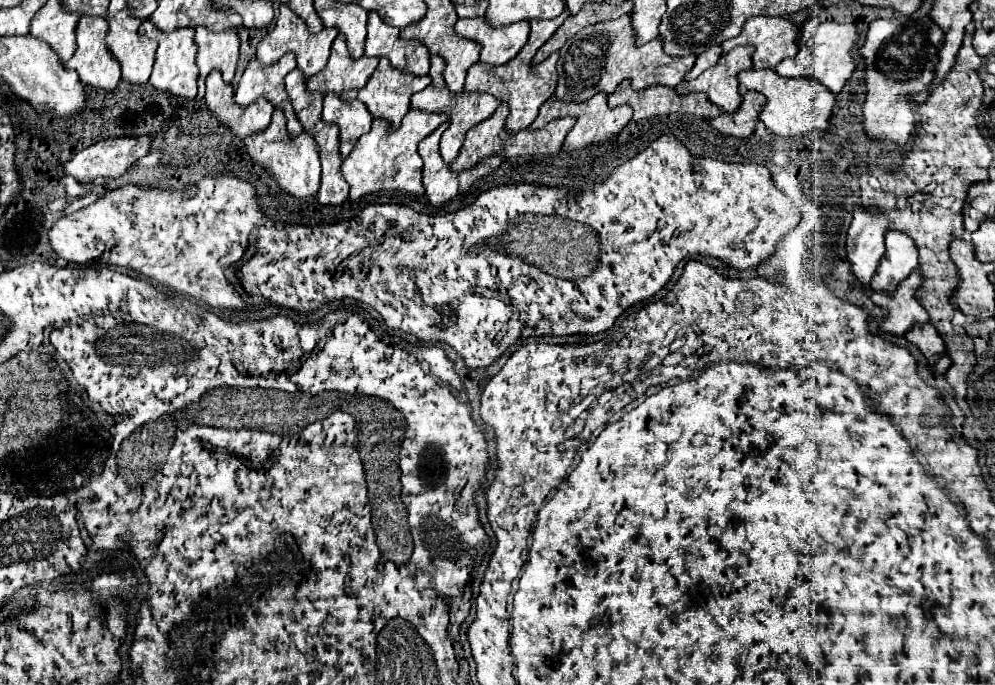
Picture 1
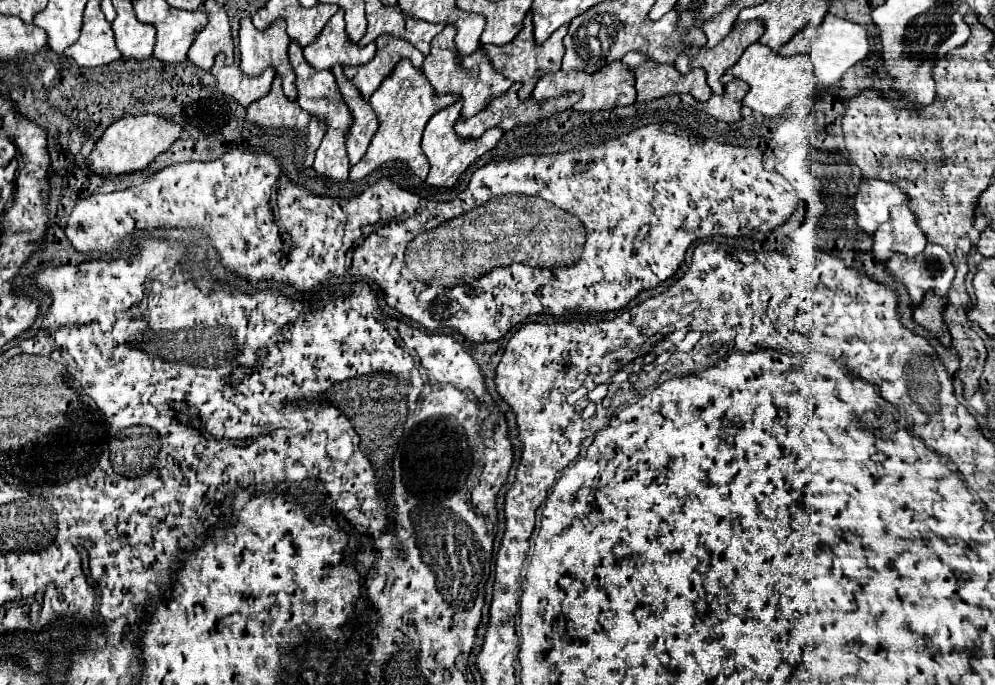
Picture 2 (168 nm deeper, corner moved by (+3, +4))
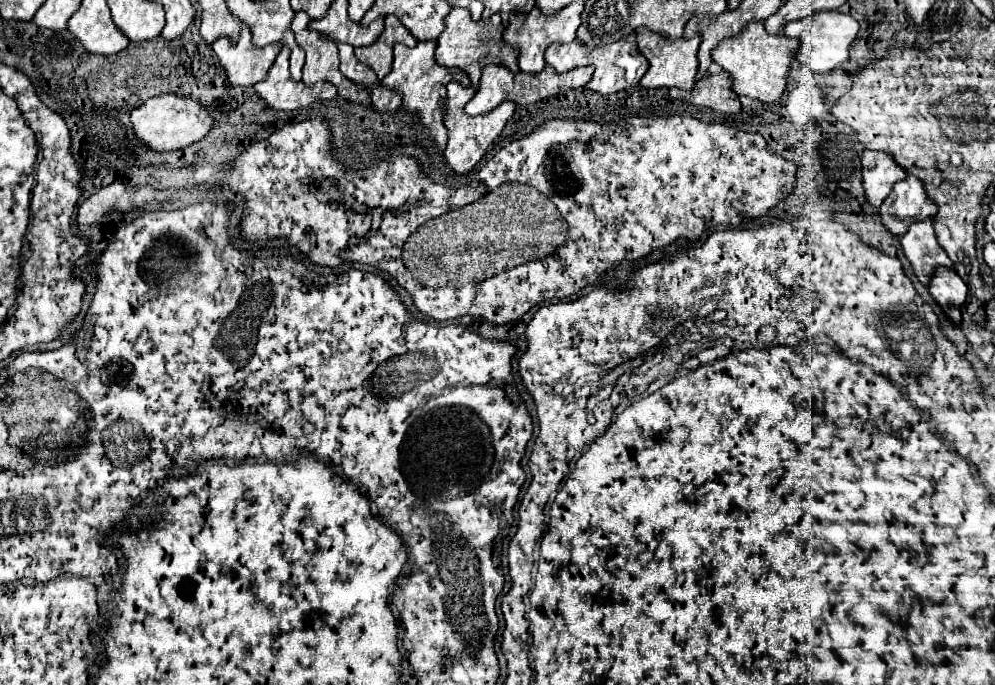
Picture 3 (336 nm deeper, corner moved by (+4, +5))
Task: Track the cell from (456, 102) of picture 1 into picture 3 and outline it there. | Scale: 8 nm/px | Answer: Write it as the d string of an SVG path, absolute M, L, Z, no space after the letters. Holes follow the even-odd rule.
M453 9L453 13L447 15L447 29L441 33L435 49L435 61L441 67L459 67L467 77L471 79L471 85L479 89L479 79L483 73L483 67L487 65L503 65L511 73L517 73L517 51L513 47L507 47L503 43L503 25L501 17L489 17L481 21L471 21L471 15L467 9Z

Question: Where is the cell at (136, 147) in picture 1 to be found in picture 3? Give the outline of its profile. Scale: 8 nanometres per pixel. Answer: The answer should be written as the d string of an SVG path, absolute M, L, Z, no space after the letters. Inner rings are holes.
M163 95L163 97L153 97L145 101L141 107L131 111L131 125L135 139L143 143L147 149L163 153L163 151L175 151L181 147L187 147L201 137L213 127L213 121L209 113L195 101L187 97L177 97L177 95Z

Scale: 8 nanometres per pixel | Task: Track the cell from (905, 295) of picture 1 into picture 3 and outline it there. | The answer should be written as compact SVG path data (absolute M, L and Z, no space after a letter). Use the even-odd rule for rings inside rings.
M933 219L911 225L911 231L907 231L901 237L901 247L905 257L909 259L915 277L927 287L931 277L939 267L951 269L953 263L949 261L943 247L937 243L935 231L933 231Z

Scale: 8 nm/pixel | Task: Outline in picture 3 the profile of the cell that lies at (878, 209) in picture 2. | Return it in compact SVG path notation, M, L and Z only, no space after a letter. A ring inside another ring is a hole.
M865 151L861 165L863 165L865 197L867 203L873 207L879 207L885 201L885 197L891 193L893 185L907 177L907 173L891 161L889 153Z

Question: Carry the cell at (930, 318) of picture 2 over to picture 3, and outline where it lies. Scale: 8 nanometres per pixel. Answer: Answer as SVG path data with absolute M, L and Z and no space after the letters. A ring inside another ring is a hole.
M941 269L935 273L929 285L929 293L933 295L935 303L941 305L945 317L953 323L961 323L961 305L967 299L967 285L953 269Z

